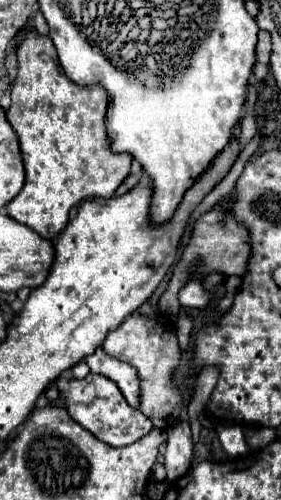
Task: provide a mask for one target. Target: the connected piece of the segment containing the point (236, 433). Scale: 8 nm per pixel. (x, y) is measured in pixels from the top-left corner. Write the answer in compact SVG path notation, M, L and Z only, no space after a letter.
M240 425L222 426L218 431L218 436L223 450L229 457L248 452L248 446L246 446L246 440L244 440L243 430Z

